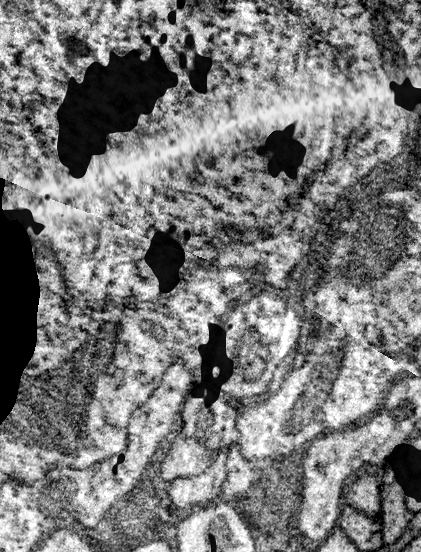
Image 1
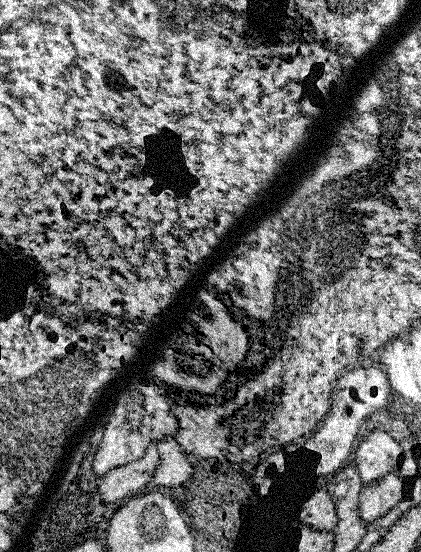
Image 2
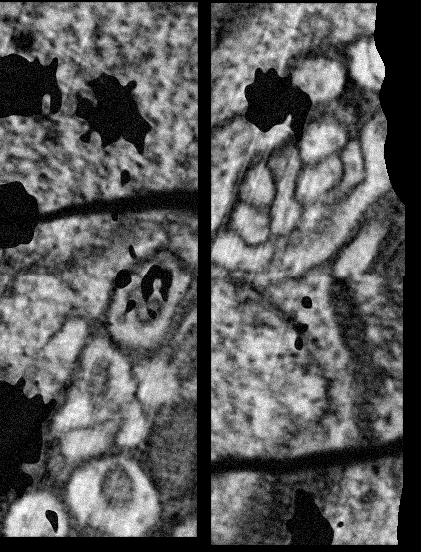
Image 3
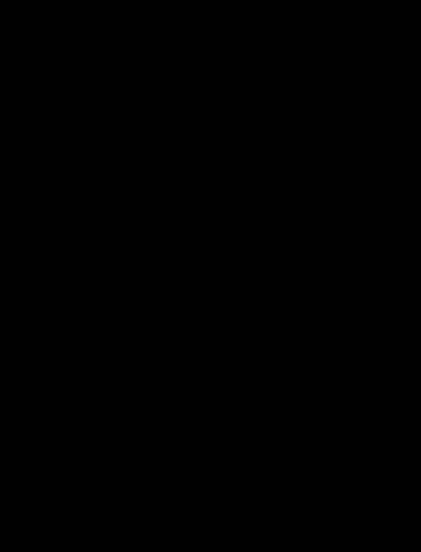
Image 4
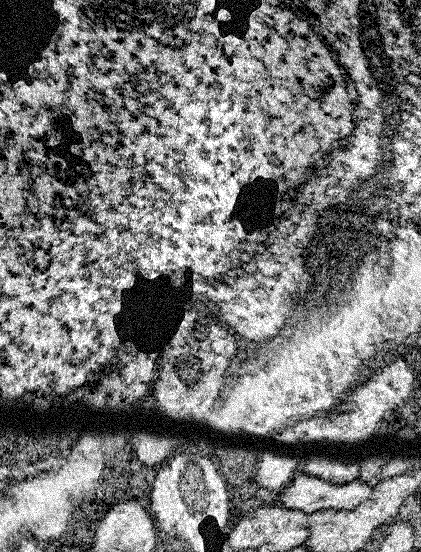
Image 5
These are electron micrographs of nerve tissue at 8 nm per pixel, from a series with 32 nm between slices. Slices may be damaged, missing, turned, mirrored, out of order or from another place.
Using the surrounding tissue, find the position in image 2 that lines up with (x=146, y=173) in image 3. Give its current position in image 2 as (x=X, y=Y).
(x=229, y=196)

